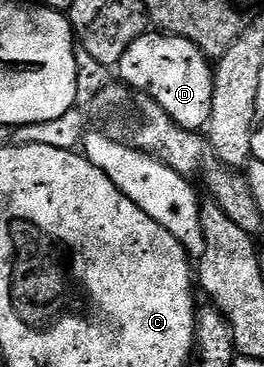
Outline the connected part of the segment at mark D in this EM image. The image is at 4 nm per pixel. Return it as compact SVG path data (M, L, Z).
M146 32L132 42L127 52L123 52L115 70L121 73L120 81L124 85L151 96L175 124L198 132L208 127L214 67L191 40L164 32Z

